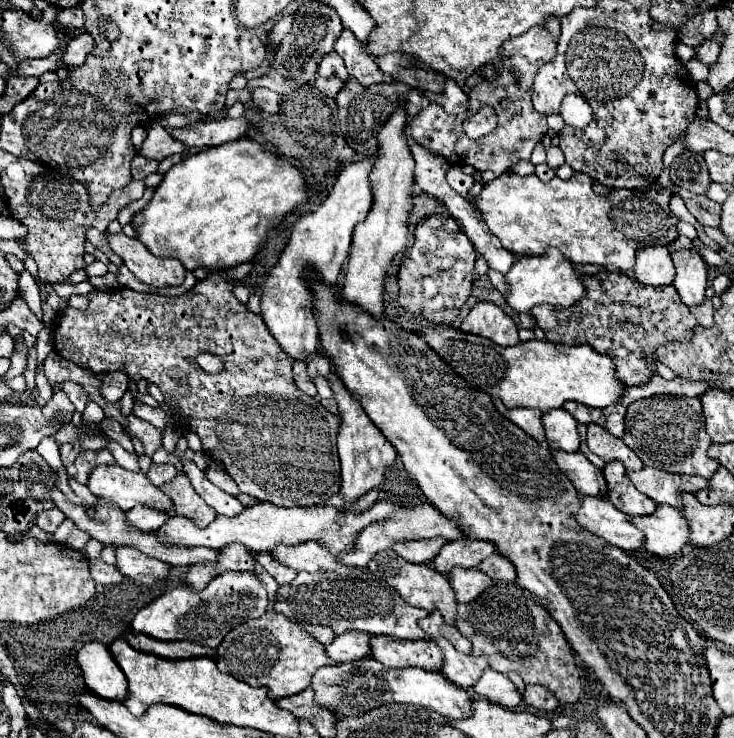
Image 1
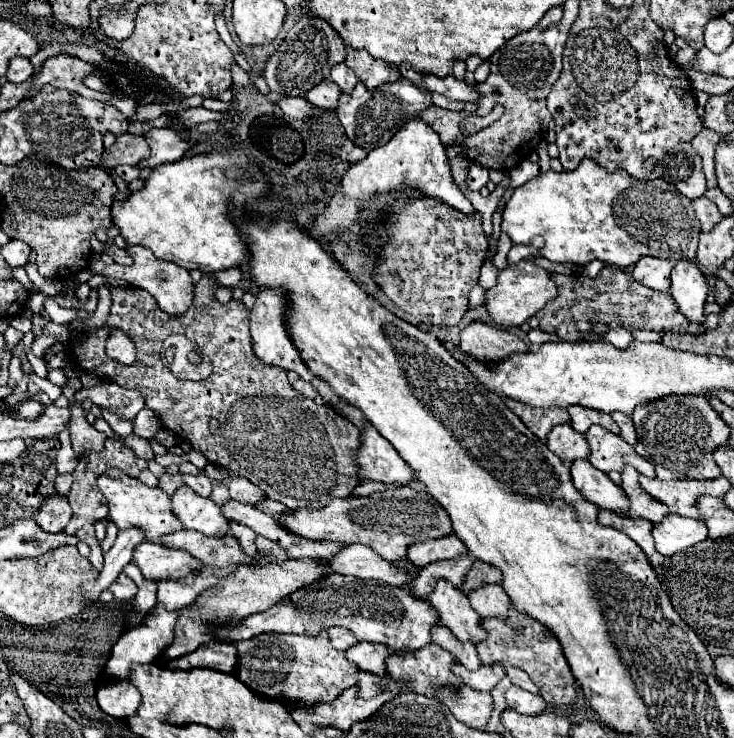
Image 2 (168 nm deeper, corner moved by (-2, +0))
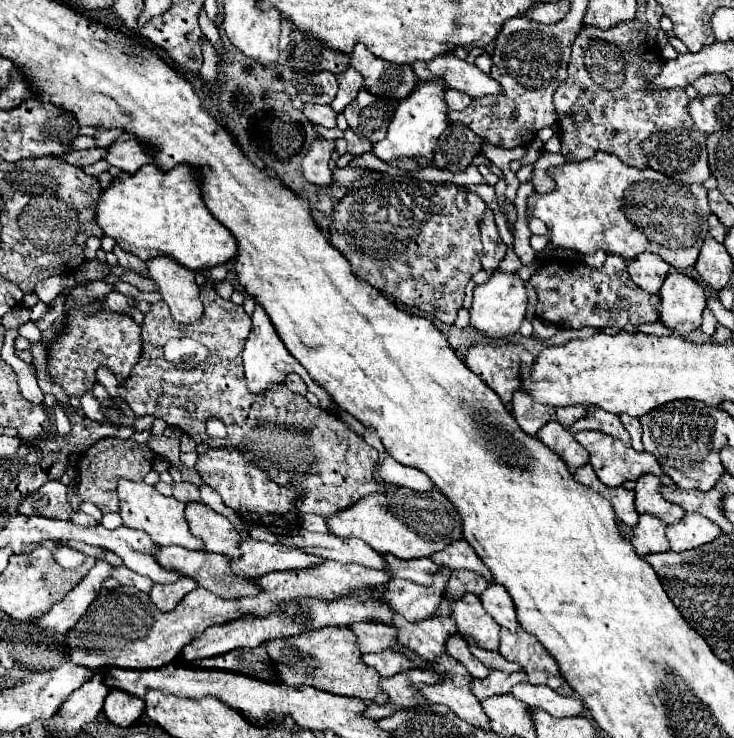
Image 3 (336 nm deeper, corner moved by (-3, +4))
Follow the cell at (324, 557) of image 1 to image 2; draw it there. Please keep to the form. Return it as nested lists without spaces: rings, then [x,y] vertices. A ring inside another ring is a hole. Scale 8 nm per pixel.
[[[347,545],[329,561],[329,567],[341,575],[375,579],[393,587],[407,587],[409,583],[409,577],[405,571],[401,571],[401,567],[381,559],[371,547],[365,545]]]

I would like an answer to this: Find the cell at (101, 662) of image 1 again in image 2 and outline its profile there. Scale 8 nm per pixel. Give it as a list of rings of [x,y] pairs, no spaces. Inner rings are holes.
[[[109,681],[97,687],[97,703],[107,715],[115,719],[127,719],[129,715],[137,713],[141,705],[141,693],[133,683]]]

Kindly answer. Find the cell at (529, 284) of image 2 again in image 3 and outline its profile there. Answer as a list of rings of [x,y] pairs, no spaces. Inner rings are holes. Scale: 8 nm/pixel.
[[[496,271],[486,283],[474,287],[474,301],[470,307],[470,325],[478,331],[484,331],[488,337],[506,337],[520,329],[520,323],[526,315],[528,289],[516,273]]]

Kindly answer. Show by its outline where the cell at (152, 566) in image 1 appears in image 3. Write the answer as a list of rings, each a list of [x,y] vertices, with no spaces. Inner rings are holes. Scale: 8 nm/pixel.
[[[156,547],[154,557],[166,571],[178,571],[182,575],[188,575],[188,577],[196,579],[200,587],[212,591],[214,595],[222,595],[226,599],[256,595],[256,591],[258,591],[254,587],[252,579],[238,577],[230,571],[230,559],[226,555],[216,555],[216,553],[206,553],[206,551],[190,551],[184,547]]]

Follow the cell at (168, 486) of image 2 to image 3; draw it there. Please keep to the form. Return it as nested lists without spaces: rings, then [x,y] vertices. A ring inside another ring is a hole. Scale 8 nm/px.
[[[172,483],[172,491],[174,491],[174,497],[182,503],[190,503],[190,501],[200,501],[200,495],[198,495],[198,487],[192,485],[192,483]]]

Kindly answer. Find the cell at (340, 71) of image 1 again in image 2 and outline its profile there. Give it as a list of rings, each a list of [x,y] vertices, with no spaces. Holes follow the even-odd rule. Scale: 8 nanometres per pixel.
[[[339,63],[331,71],[331,81],[335,81],[339,85],[341,93],[349,93],[349,91],[353,91],[353,87],[357,83],[357,75],[353,75],[353,71],[345,63]]]

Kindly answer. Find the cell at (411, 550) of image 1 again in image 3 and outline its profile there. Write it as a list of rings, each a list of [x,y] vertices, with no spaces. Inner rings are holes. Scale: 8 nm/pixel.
[[[458,539],[458,541],[450,543],[448,547],[438,551],[430,559],[436,565],[444,565],[444,567],[450,567],[450,569],[470,569],[470,571],[484,575],[490,583],[494,581],[490,571],[484,567],[484,563],[480,561],[480,557],[474,553],[474,549],[470,547],[470,543],[466,539]]]

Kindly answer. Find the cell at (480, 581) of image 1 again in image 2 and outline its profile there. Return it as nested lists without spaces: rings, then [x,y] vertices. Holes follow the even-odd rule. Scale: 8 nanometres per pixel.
[[[501,585],[479,587],[469,595],[469,601],[483,619],[487,619],[487,617],[507,619],[507,611],[511,607],[511,601]]]

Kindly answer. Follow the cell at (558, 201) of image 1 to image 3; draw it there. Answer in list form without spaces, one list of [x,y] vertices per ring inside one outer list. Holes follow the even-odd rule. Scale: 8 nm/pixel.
[[[598,151],[592,159],[582,163],[564,163],[548,171],[548,177],[554,181],[550,193],[532,193],[528,197],[528,209],[532,217],[546,223],[550,229],[550,243],[556,249],[568,249],[582,255],[594,255],[596,251],[620,255],[624,259],[634,259],[644,251],[660,255],[674,269],[684,271],[692,267],[700,255],[704,237],[708,235],[708,199],[702,185],[678,183],[650,167],[634,169],[626,167],[616,155]]]

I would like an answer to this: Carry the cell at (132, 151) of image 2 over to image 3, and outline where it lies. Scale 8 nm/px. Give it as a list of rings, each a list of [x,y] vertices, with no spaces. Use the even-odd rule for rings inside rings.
[[[96,147],[96,149],[88,149],[88,151],[70,151],[70,153],[64,155],[62,159],[68,161],[68,163],[72,163],[72,165],[86,167],[86,165],[92,165],[92,163],[104,159],[106,153],[108,153],[108,149],[100,149],[100,147]]]

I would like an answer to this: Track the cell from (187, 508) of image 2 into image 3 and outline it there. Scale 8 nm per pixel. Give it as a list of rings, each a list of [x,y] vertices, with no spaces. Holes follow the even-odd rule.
[[[190,501],[186,503],[184,517],[190,525],[190,531],[194,537],[202,539],[204,551],[210,553],[222,553],[228,557],[238,557],[238,543],[240,535],[236,527],[220,513],[212,511],[202,501]]]

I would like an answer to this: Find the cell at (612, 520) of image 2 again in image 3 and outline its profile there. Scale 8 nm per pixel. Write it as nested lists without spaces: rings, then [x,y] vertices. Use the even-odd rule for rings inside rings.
[[[646,513],[640,515],[638,527],[632,529],[632,527],[624,525],[624,531],[630,535],[630,541],[640,557],[650,555],[650,553],[662,553],[662,551],[670,549],[664,529],[666,529],[666,523],[662,523],[658,517],[650,517]]]

